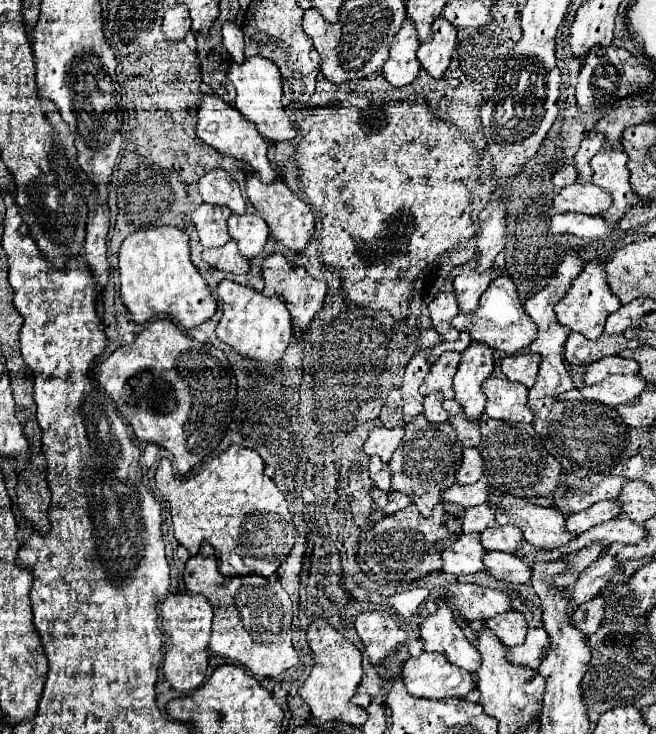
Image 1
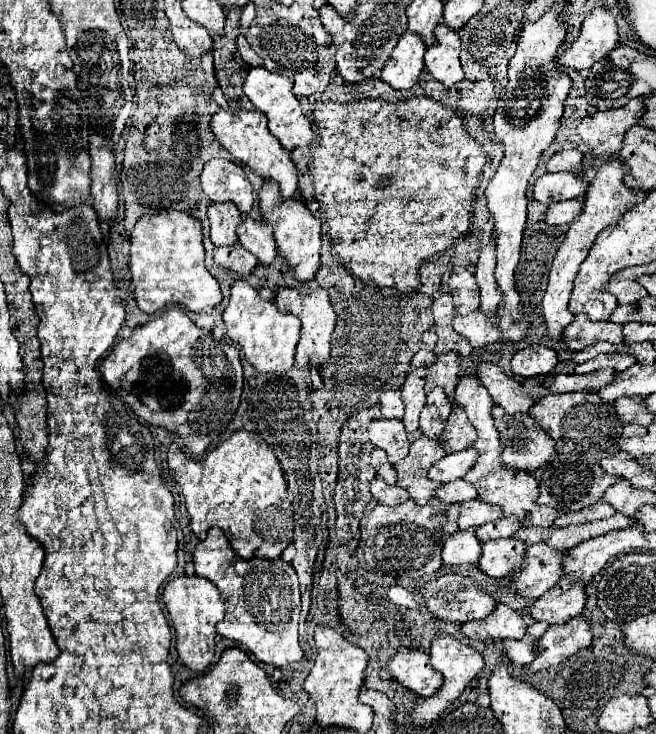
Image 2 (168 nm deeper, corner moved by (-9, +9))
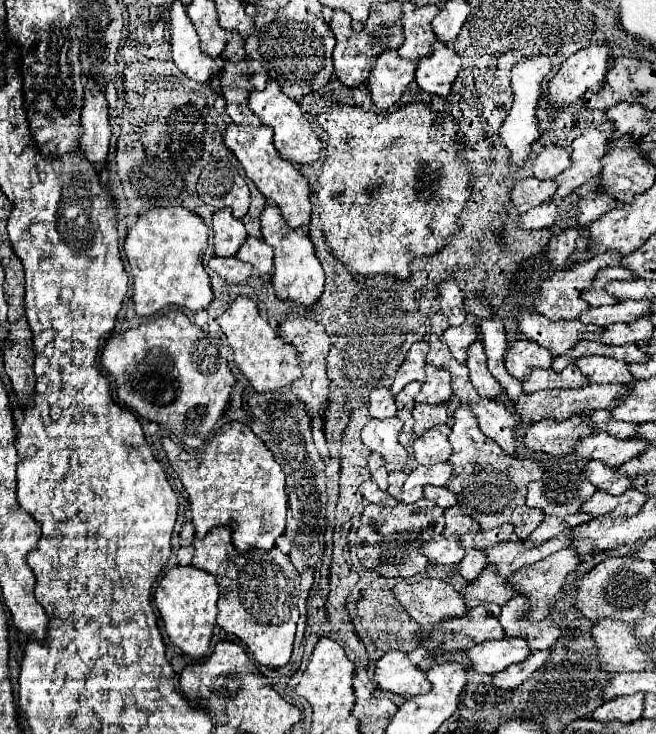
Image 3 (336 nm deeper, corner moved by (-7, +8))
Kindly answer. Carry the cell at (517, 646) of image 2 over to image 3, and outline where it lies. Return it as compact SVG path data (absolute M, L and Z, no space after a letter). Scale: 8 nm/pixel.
M505 637L499 641L483 641L467 651L475 671L479 673L499 673L513 663L521 663L531 655L531 647L523 637Z

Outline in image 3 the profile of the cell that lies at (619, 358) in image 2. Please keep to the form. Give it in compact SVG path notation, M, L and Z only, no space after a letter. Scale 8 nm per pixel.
M591 355L581 357L575 361L575 365L589 377L589 383L631 383L633 375L625 361L603 357L603 355Z

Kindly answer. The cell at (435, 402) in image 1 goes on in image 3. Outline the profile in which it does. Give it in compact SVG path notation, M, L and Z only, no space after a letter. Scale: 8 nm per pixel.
M417 403L413 409L415 417L415 437L423 437L425 431L429 431L433 425L447 423L447 405L427 405L427 403Z

